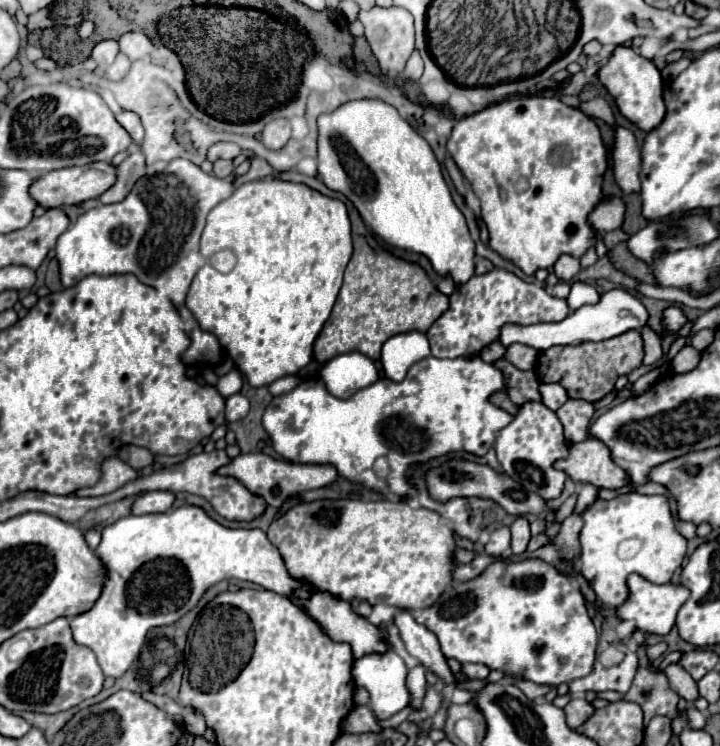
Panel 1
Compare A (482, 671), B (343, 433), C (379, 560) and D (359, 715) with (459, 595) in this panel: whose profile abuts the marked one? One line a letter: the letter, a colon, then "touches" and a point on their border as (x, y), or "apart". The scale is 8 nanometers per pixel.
A: touches (479, 663)
B: apart
C: touches (435, 602)
D: apart

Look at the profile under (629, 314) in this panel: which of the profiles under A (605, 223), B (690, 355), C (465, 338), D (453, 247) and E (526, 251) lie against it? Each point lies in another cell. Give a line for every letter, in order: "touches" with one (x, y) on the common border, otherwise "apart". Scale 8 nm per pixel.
A: apart
B: apart
C: touches (530, 324)
D: apart
E: apart

